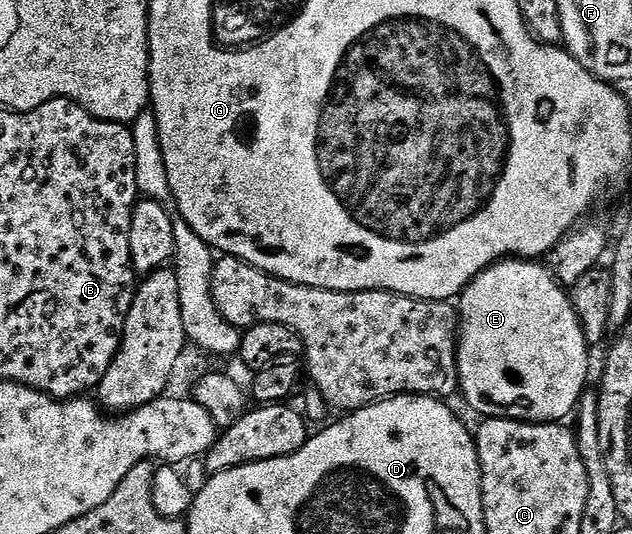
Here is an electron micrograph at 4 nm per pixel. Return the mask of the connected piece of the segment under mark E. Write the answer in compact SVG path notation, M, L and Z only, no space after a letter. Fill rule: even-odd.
M503 258L486 268L472 281L460 297L460 319L458 322L458 387L468 402L486 418L503 420L526 420L530 424L553 424L565 421L570 411L579 407L587 391L586 379L590 376L590 352L569 291L558 283L545 263L534 258Z

